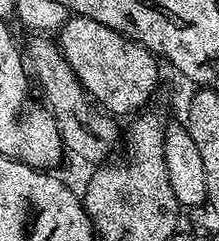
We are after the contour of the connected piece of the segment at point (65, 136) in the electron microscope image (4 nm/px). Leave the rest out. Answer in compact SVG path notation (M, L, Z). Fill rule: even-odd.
M34 38L30 45L25 45L24 56L28 61L29 71L38 79L42 87L42 96L46 99L45 107L58 124L58 133L62 136L62 147L67 153L75 152L90 166L98 166L109 161L114 147L120 144L120 128L113 115L103 110L91 100L90 95L82 89L82 83L76 78L72 66L58 49L57 43L50 38Z

